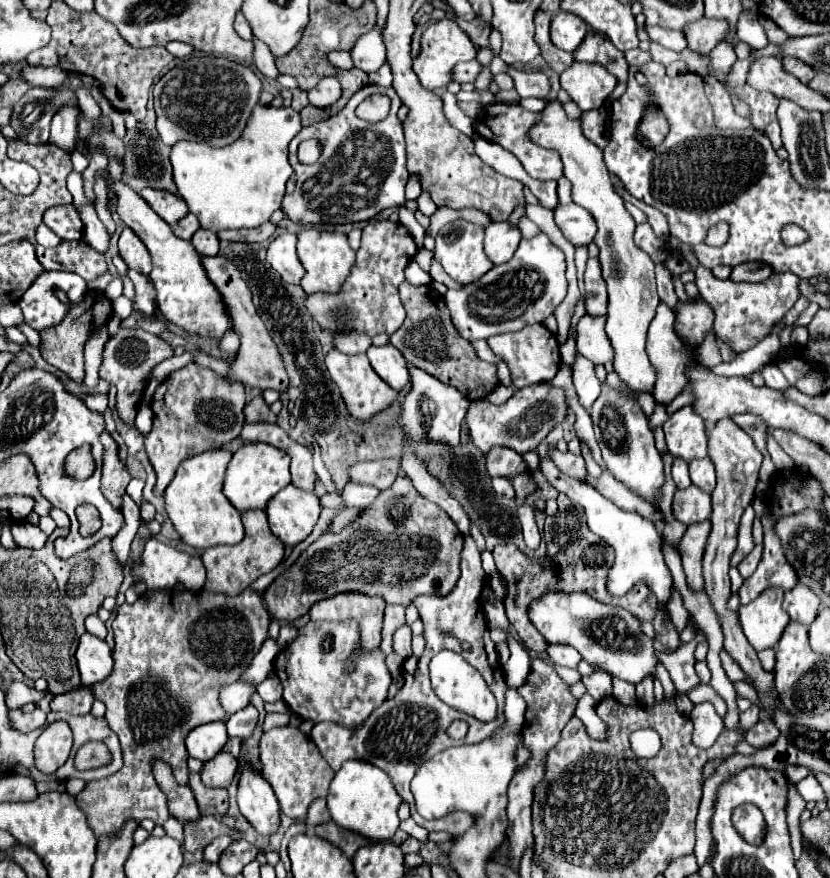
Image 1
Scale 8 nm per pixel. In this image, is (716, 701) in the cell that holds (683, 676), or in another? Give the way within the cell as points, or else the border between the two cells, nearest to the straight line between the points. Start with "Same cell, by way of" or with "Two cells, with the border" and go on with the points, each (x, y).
Two cells, with the border (694, 706), (691, 700), (688, 700), (685, 693), (700, 684)

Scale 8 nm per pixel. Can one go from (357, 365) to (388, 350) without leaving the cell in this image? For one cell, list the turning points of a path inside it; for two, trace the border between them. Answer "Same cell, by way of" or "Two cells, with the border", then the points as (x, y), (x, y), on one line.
Two cells, with the border (366, 353), (376, 376), (379, 376), (380, 380), (384, 381), (384, 384), (389, 384), (398, 392)

